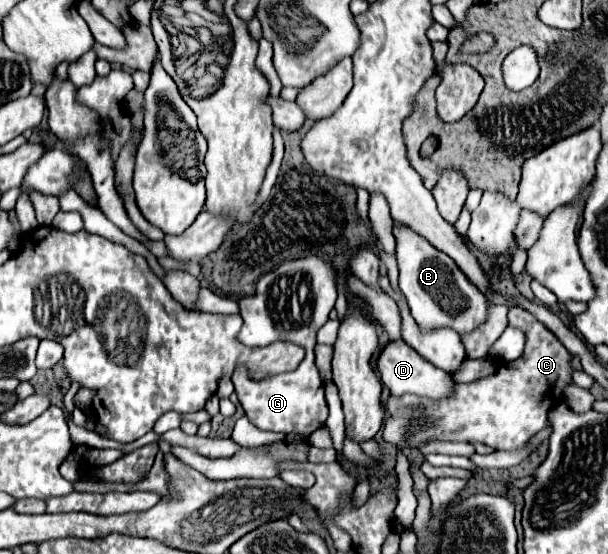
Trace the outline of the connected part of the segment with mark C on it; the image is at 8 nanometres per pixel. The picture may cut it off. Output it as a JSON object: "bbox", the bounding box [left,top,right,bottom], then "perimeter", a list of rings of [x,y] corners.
{"bbox":[384,308,572,450],"perimeter":[[[510,308],[508,320],[512,326],[522,328],[526,336],[526,350],[524,354],[514,360],[498,366],[498,372],[480,378],[476,382],[468,384],[456,384],[456,396],[452,400],[440,400],[440,404],[432,404],[430,400],[420,400],[418,396],[390,396],[386,402],[386,412],[388,420],[384,426],[384,440],[398,444],[400,440],[410,440],[410,442],[422,442],[432,438],[438,440],[452,440],[452,442],[482,442],[492,446],[494,450],[522,450],[540,430],[546,428],[546,414],[552,408],[554,397],[563,397],[564,384],[572,380],[572,366],[570,366],[570,354],[568,350],[560,344],[560,340],[540,322],[536,320],[530,312],[524,308]]]}

